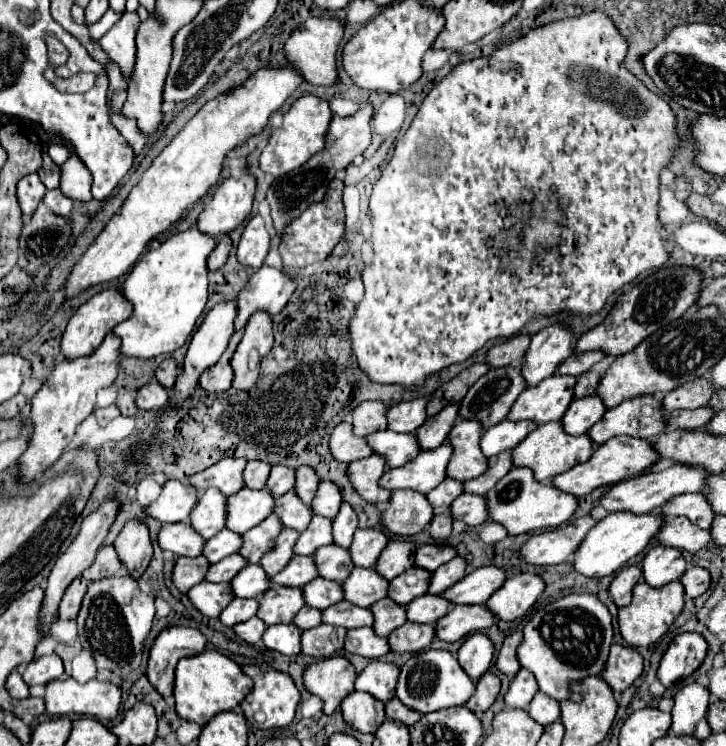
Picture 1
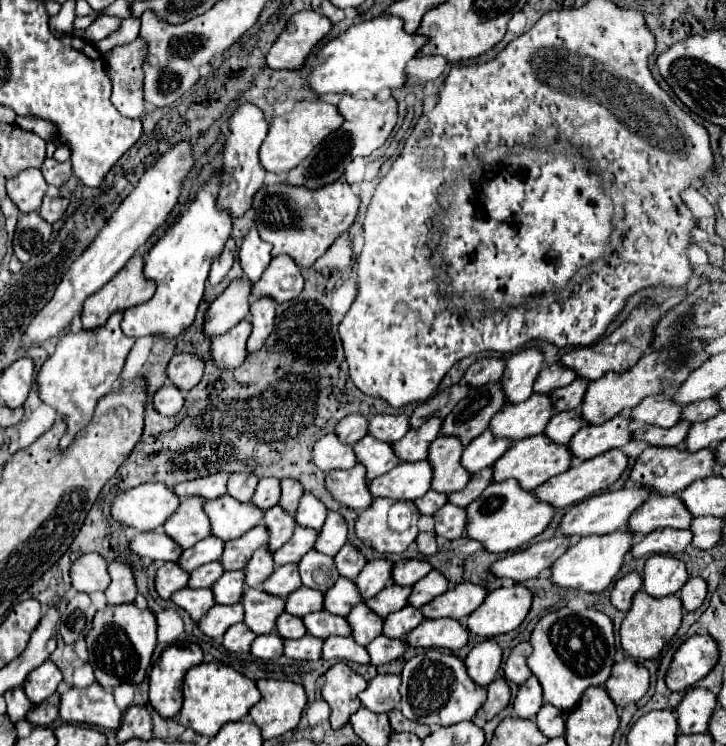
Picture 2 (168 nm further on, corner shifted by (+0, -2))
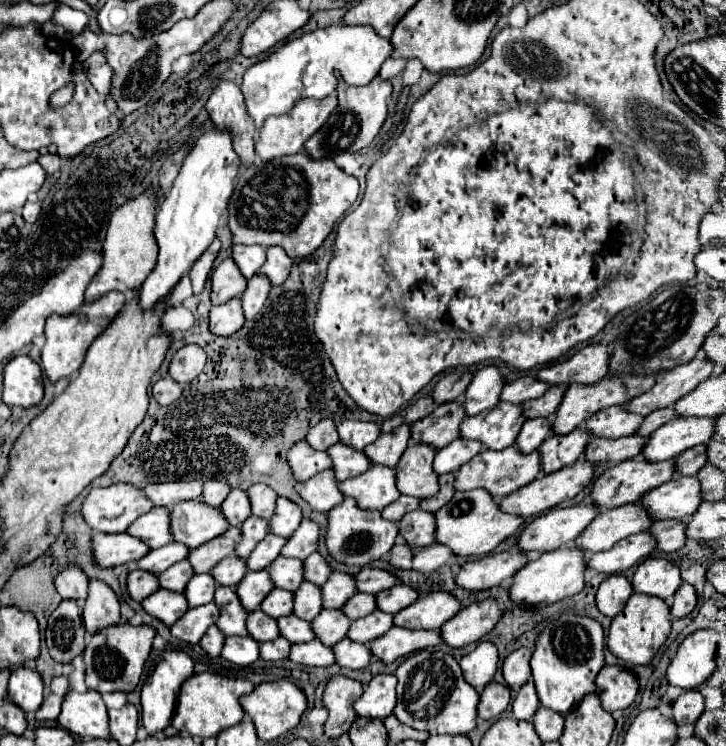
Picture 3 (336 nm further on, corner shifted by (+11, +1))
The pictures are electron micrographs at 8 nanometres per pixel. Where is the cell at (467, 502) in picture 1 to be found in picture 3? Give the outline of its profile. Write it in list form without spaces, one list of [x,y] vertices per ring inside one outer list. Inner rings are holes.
[[[417,509],[399,521],[399,533],[411,547],[427,547],[433,541],[433,513]]]

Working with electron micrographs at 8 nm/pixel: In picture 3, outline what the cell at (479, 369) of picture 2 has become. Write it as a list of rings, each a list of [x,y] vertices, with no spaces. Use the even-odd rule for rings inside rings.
[[[471,371],[465,373],[447,373],[441,377],[441,381],[435,385],[435,393],[433,399],[437,403],[447,403],[447,401],[455,401],[459,395],[465,393],[469,381],[473,379]]]

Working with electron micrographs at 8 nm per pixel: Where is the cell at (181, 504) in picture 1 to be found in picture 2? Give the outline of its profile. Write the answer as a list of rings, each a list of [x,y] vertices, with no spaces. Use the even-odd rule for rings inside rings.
[[[140,484],[116,494],[110,514],[116,522],[146,532],[158,530],[160,524],[164,524],[164,520],[178,508],[178,504],[178,496],[164,484]]]

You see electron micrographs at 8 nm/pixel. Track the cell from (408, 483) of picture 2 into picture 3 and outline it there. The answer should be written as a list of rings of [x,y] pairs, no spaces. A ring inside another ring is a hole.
[[[371,465],[367,473],[339,483],[339,489],[343,495],[355,497],[359,507],[379,511],[401,495],[397,489],[397,469],[385,465]]]

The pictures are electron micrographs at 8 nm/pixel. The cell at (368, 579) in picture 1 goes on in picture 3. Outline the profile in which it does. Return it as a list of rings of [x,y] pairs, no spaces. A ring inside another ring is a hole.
[[[305,581],[305,585],[295,591],[293,613],[305,621],[313,621],[313,617],[317,617],[317,613],[321,613],[323,609],[325,607],[321,605],[321,587]]]

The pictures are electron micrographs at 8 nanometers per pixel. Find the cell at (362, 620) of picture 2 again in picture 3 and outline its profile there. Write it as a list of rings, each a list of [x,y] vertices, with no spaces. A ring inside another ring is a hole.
[[[325,609],[311,621],[315,635],[325,643],[325,645],[335,645],[337,641],[345,639],[349,633],[351,619],[341,613],[341,609]]]

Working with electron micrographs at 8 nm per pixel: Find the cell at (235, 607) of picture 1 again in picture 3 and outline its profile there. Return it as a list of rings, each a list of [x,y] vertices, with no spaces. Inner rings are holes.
[[[207,603],[201,607],[193,607],[185,613],[185,617],[181,617],[173,627],[171,633],[187,643],[199,643],[201,637],[205,635],[205,631],[209,629],[209,625],[217,623],[217,605],[215,603]]]

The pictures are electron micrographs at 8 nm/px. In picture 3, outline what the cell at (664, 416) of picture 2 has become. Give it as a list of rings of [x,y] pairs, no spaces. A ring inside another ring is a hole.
[[[607,407],[589,417],[585,427],[593,435],[601,437],[623,437],[623,435],[633,435],[637,433],[637,425],[641,425],[645,417],[637,417],[637,413],[625,413],[625,407]]]

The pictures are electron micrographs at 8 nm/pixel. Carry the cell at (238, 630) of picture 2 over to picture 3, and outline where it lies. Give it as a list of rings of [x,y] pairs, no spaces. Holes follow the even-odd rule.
[[[211,625],[207,629],[207,633],[203,635],[203,639],[199,641],[199,645],[211,655],[211,657],[219,657],[221,655],[221,645],[225,645],[225,635],[221,633],[221,629],[217,629],[217,625]]]

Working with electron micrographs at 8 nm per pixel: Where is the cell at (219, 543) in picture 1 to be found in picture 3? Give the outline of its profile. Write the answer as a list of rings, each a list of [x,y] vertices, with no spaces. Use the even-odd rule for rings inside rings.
[[[171,543],[171,545],[149,551],[143,559],[137,561],[137,565],[139,565],[139,569],[145,569],[151,573],[163,573],[165,569],[169,569],[169,565],[187,559],[189,551],[191,549],[185,549],[185,545],[181,545],[181,543]]]

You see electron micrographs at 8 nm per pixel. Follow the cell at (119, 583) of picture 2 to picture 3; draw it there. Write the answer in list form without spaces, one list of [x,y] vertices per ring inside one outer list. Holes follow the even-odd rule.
[[[99,579],[91,581],[89,595],[83,607],[83,619],[89,633],[95,633],[97,629],[107,625],[115,625],[121,619],[119,599],[105,581],[99,581]]]

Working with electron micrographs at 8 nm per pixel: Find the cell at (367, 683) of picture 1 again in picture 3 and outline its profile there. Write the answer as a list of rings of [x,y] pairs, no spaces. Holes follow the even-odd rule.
[[[375,675],[355,701],[357,715],[367,719],[385,719],[391,715],[395,707],[395,685],[395,675]]]

